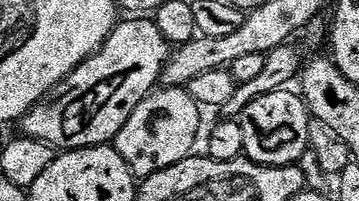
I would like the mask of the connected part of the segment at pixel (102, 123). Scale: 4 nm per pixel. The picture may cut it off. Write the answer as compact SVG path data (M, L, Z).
M132 16L129 22L117 21L112 34L95 54L90 55L76 71L49 92L22 119L23 137L37 138L50 144L57 151L85 150L87 146L102 146L111 143L122 132L122 124L130 120L130 112L147 94L157 89L160 73L170 53L170 43L158 32L155 21L148 16Z

